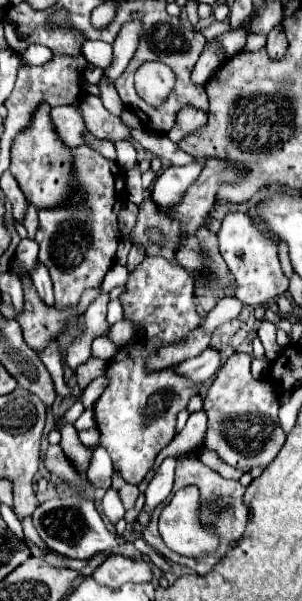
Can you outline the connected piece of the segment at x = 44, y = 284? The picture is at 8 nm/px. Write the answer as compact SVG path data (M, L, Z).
M36 265L36 275L32 275L34 287L38 291L38 297L42 299L42 303L46 303L48 307L54 305L54 293L52 293L52 281L48 279L48 269L44 265Z

